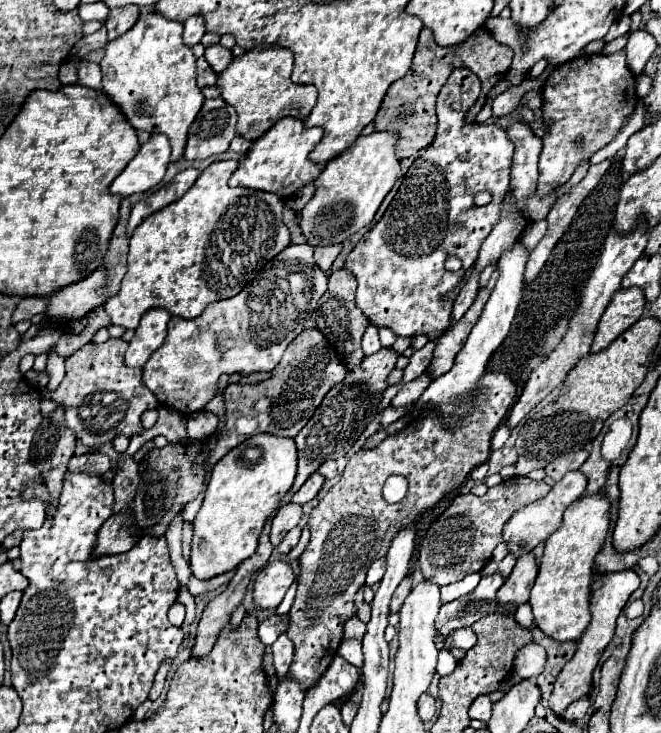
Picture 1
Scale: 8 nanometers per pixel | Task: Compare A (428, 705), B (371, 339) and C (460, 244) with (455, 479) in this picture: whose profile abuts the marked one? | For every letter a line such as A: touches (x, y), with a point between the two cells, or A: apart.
A: apart
B: apart
C: apart

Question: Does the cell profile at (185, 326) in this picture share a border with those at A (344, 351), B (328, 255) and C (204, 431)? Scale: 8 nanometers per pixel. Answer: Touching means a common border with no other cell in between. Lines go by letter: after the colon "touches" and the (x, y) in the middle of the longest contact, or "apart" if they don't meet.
A: touches (323, 294)
B: touches (317, 264)
C: touches (196, 412)

